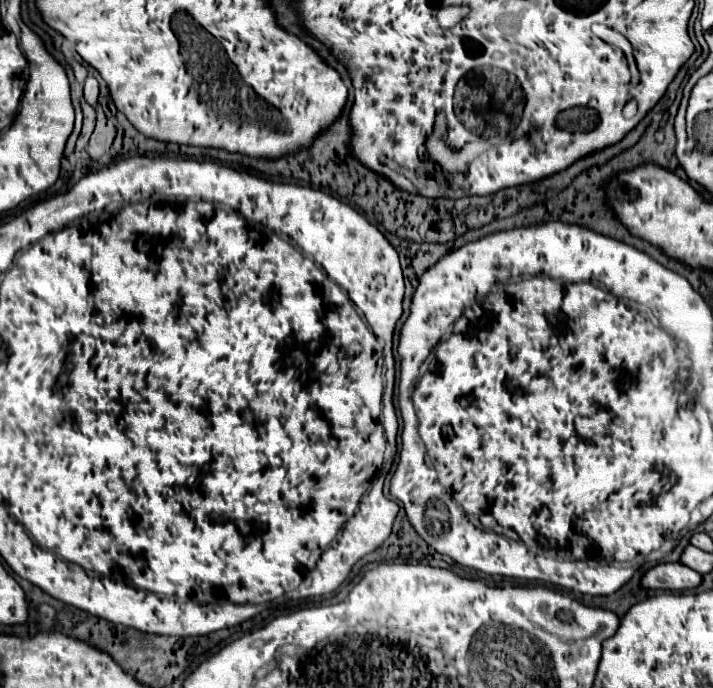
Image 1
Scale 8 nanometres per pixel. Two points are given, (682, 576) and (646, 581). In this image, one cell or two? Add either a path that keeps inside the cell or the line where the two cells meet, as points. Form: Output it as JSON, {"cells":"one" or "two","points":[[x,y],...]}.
{"cells":"one","points":[[671,581]]}

